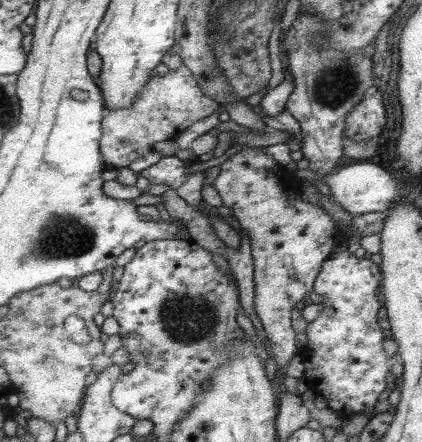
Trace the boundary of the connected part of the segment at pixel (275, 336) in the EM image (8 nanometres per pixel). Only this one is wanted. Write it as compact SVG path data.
M245 147L220 165L221 170L213 182L214 188L220 194L223 205L233 210L234 217L240 222L242 230L247 232L251 244L255 260L255 308L265 330L265 336L270 342L275 362L279 366L278 379L273 380L274 389L279 397L282 391L286 391L284 380L288 377L286 374L288 364L301 353L298 346L298 332L292 326L294 306L314 291L323 265L332 258L334 250L340 243L348 242L349 237L340 229L335 218L321 206L300 200L288 202L288 190L286 186L282 186L284 170L280 163L265 152L264 147Z

